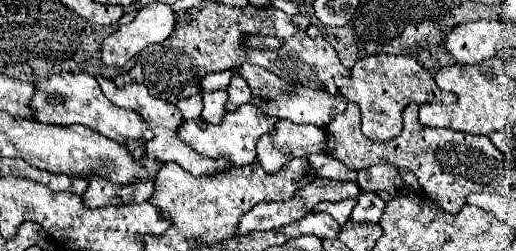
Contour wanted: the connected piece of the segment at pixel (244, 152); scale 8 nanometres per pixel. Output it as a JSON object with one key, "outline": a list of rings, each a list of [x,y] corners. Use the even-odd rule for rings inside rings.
{"outline":[[[247,103],[247,105],[241,105],[233,113],[227,113],[219,125],[211,125],[211,123],[203,121],[201,117],[183,121],[179,125],[177,135],[199,155],[211,157],[211,159],[227,159],[231,165],[241,167],[241,165],[249,165],[255,161],[255,157],[257,157],[255,145],[261,135],[265,135],[273,129],[275,121],[277,121],[275,117],[267,117],[259,109],[255,109],[253,105]]]}

